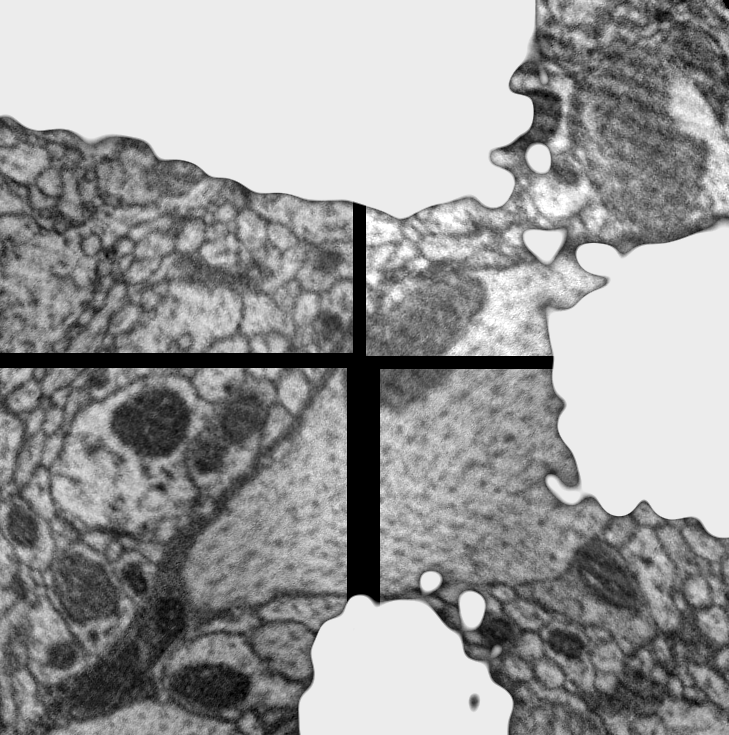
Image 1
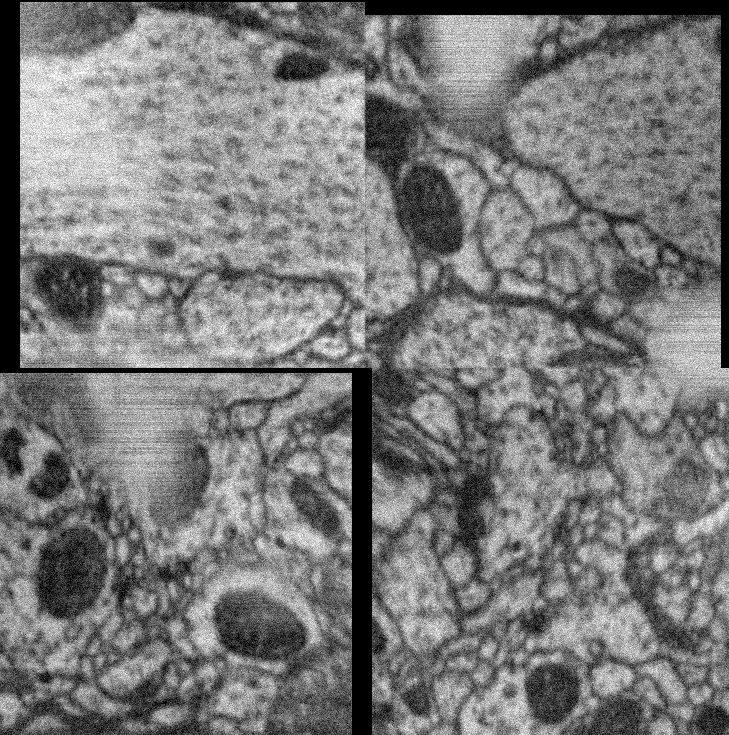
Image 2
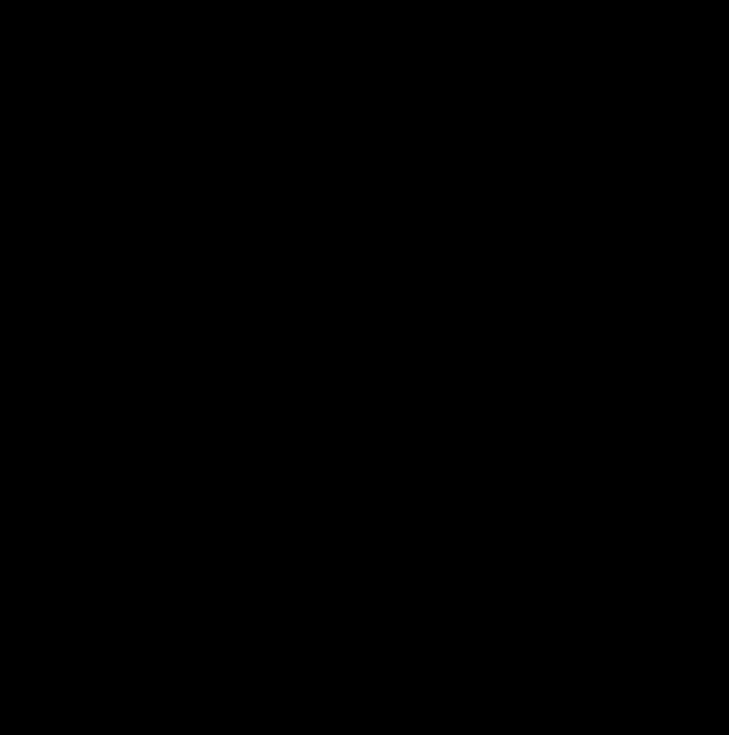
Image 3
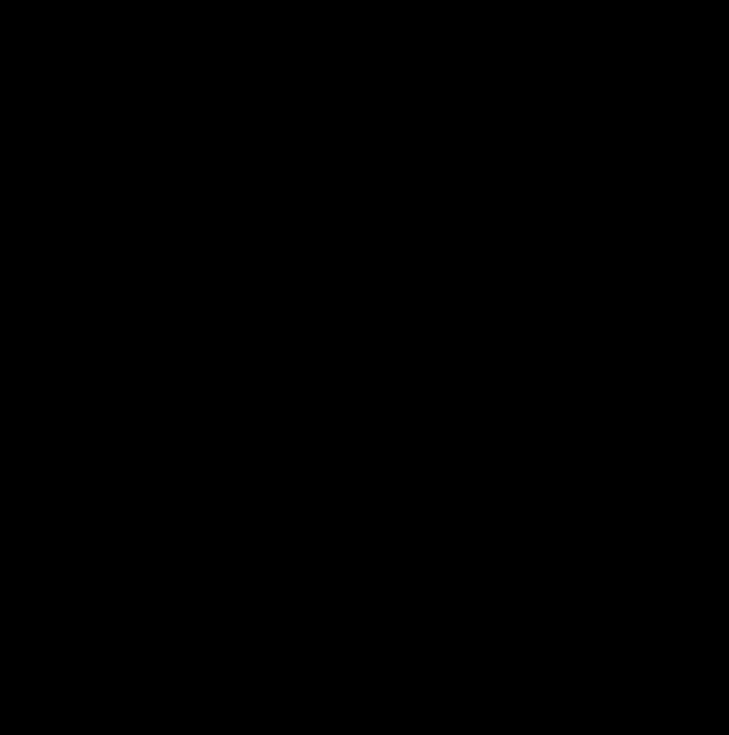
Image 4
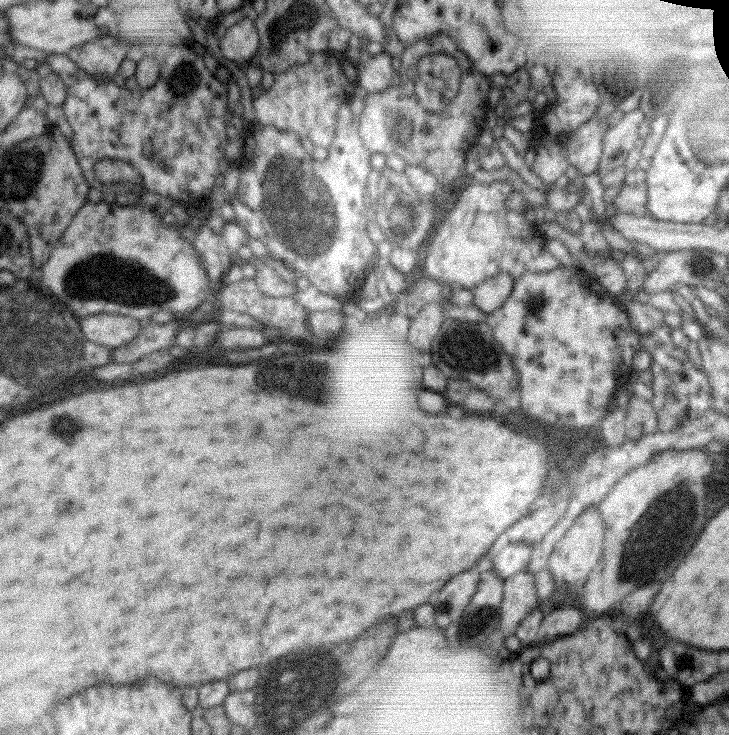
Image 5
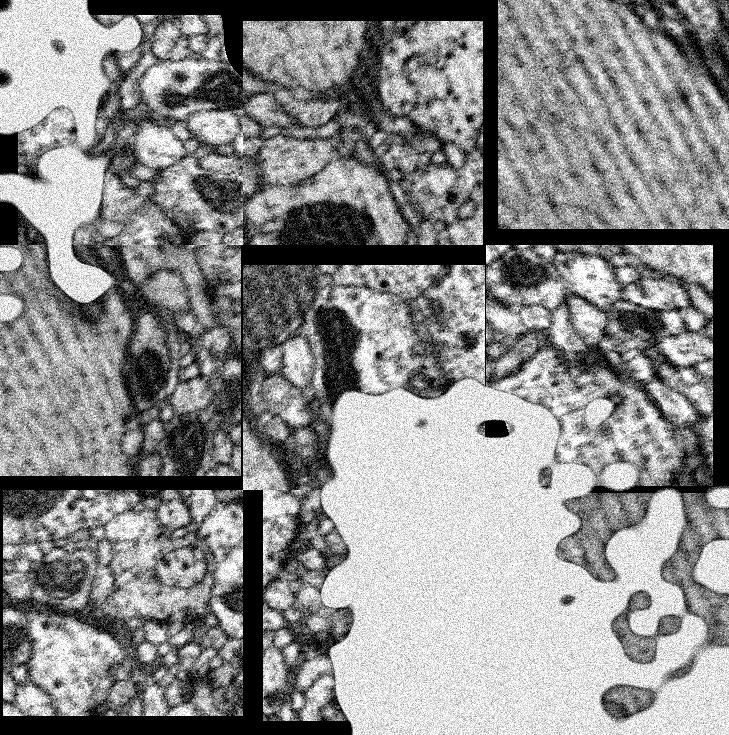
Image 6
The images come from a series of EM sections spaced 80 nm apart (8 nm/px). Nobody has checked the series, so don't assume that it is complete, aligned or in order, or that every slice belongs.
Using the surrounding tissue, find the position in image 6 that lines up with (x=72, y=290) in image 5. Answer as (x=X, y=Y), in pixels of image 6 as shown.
(x=325, y=317)

